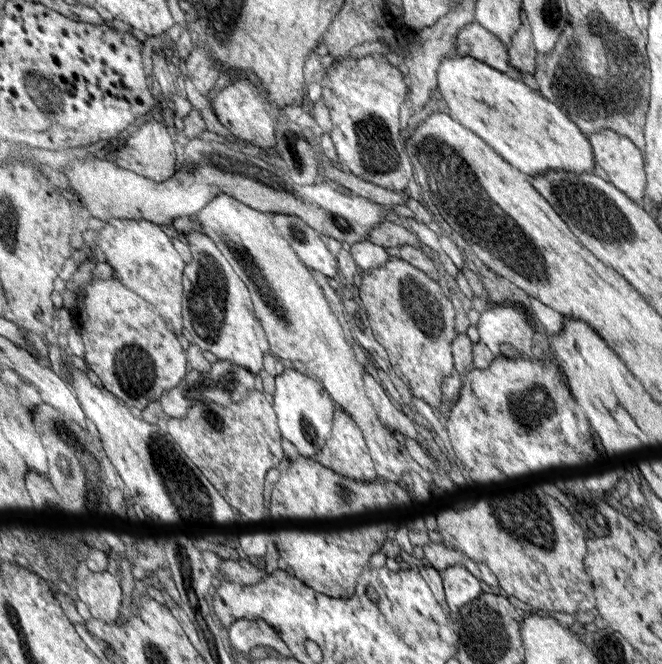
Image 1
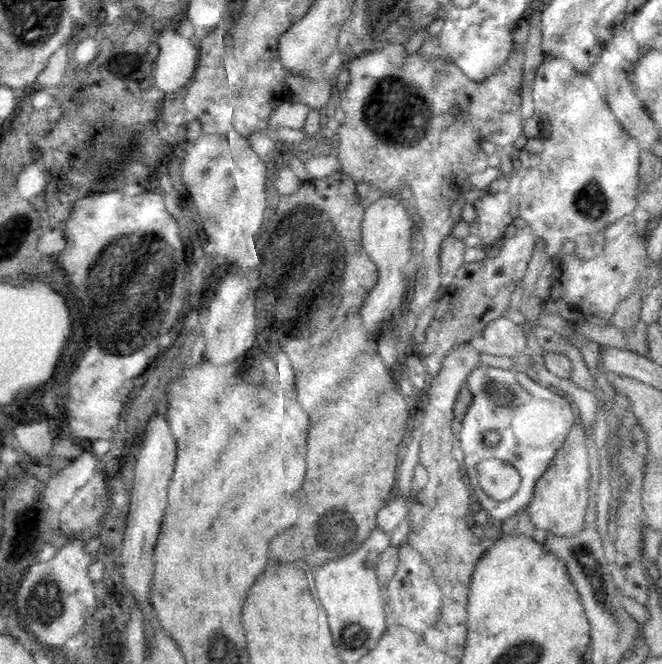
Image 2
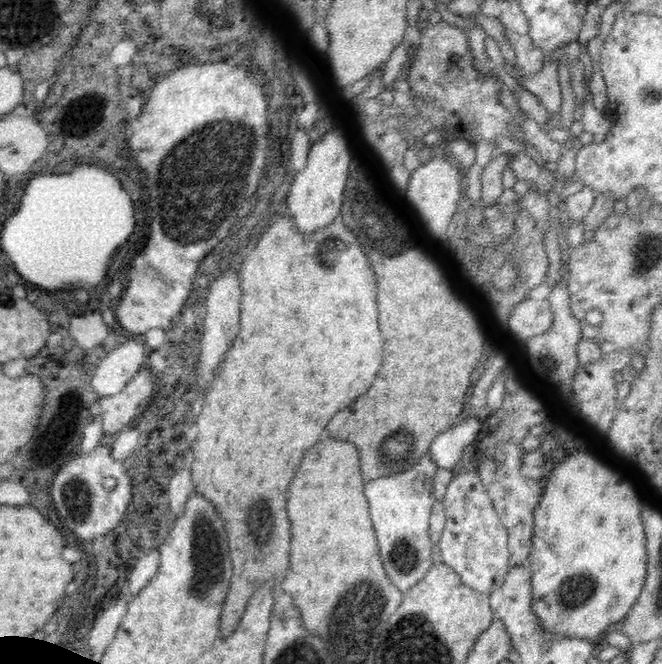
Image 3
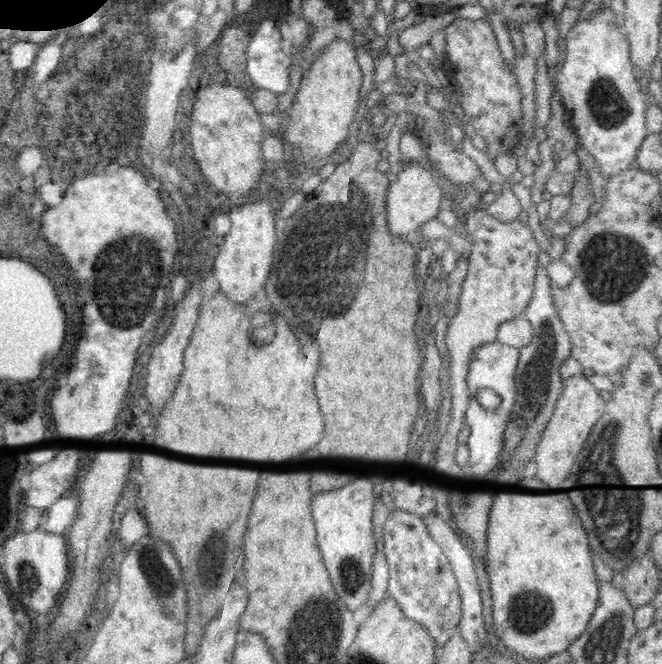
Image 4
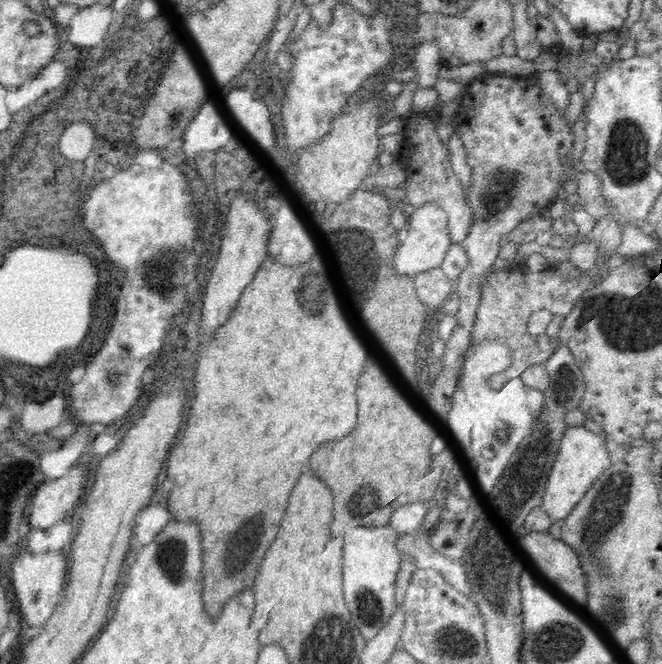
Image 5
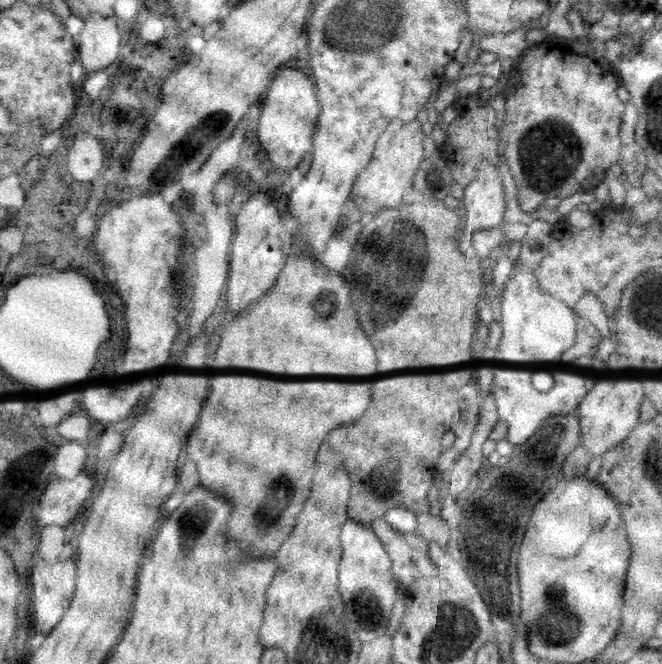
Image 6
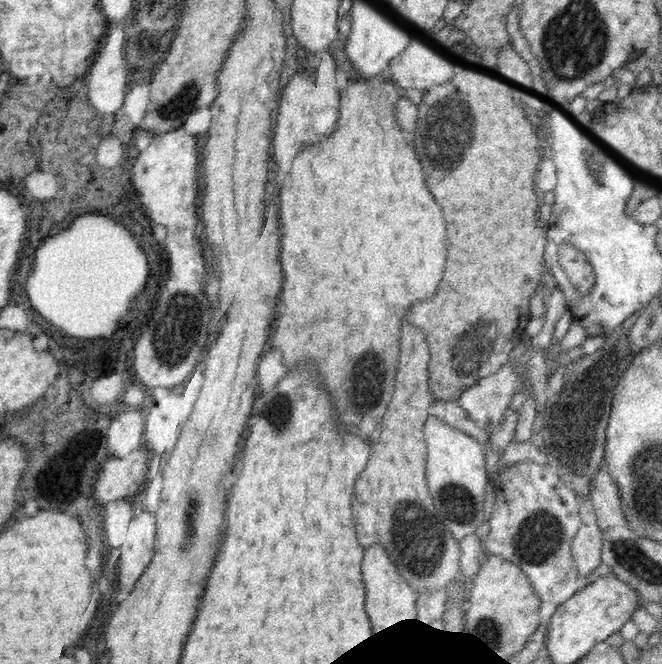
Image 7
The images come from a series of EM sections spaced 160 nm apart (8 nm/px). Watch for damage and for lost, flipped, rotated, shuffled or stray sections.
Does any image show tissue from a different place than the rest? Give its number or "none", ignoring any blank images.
1

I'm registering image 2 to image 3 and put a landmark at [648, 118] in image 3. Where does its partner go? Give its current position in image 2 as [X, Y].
[583, 143]

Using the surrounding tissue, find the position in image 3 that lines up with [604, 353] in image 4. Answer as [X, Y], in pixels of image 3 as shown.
[623, 340]

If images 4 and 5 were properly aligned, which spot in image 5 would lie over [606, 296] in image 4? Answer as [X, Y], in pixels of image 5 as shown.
[624, 347]

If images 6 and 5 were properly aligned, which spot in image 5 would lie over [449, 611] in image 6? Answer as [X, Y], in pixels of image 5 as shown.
[446, 629]

